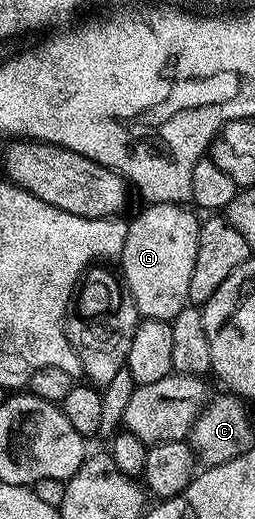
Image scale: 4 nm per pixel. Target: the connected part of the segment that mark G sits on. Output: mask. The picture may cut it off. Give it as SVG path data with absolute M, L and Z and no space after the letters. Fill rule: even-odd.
M149 203L144 207L146 209L137 218L129 221L127 239L119 258L119 273L138 314L144 320L159 319L172 323L175 315L190 304L191 271L195 271L201 221L196 217L198 214L184 204Z

